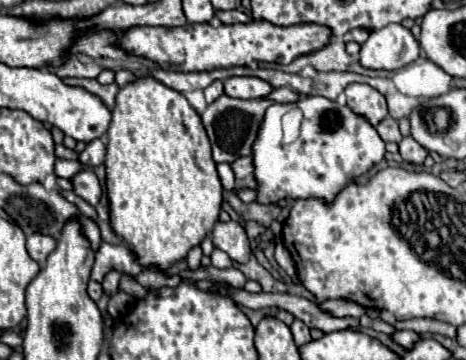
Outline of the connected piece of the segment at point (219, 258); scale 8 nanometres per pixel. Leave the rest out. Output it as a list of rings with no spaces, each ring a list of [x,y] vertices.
[[[216,248],[212,252],[212,266],[216,266],[216,268],[230,268],[232,266],[232,258],[226,252],[222,252],[222,250]]]

